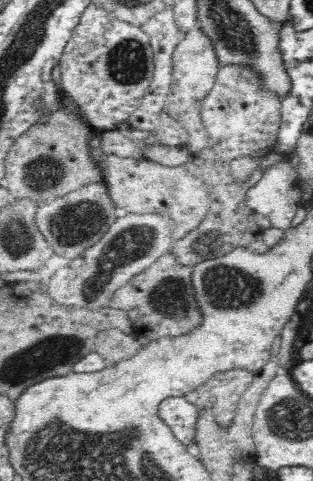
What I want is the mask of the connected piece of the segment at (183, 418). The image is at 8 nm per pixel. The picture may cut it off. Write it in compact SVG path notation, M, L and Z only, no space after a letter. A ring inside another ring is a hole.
M170 397L160 405L160 418L170 426L176 440L186 448L197 445L196 425L200 417L200 408L194 402L188 402L186 397Z

